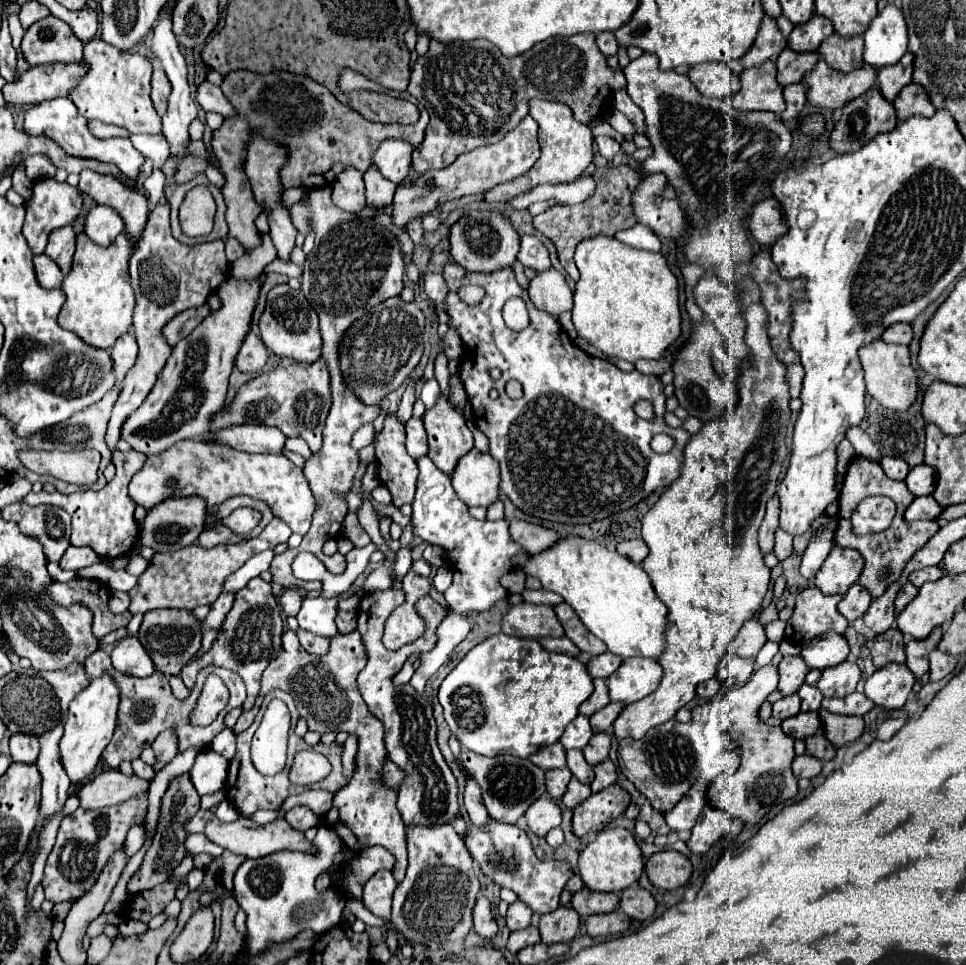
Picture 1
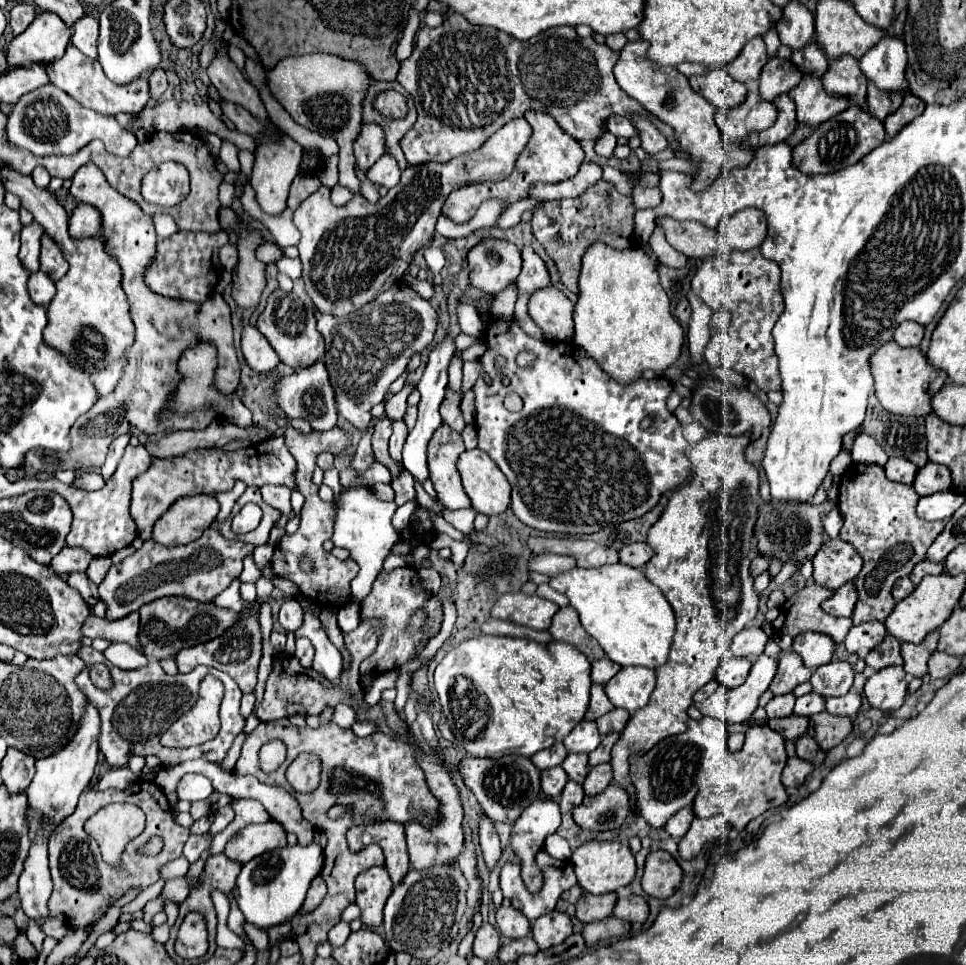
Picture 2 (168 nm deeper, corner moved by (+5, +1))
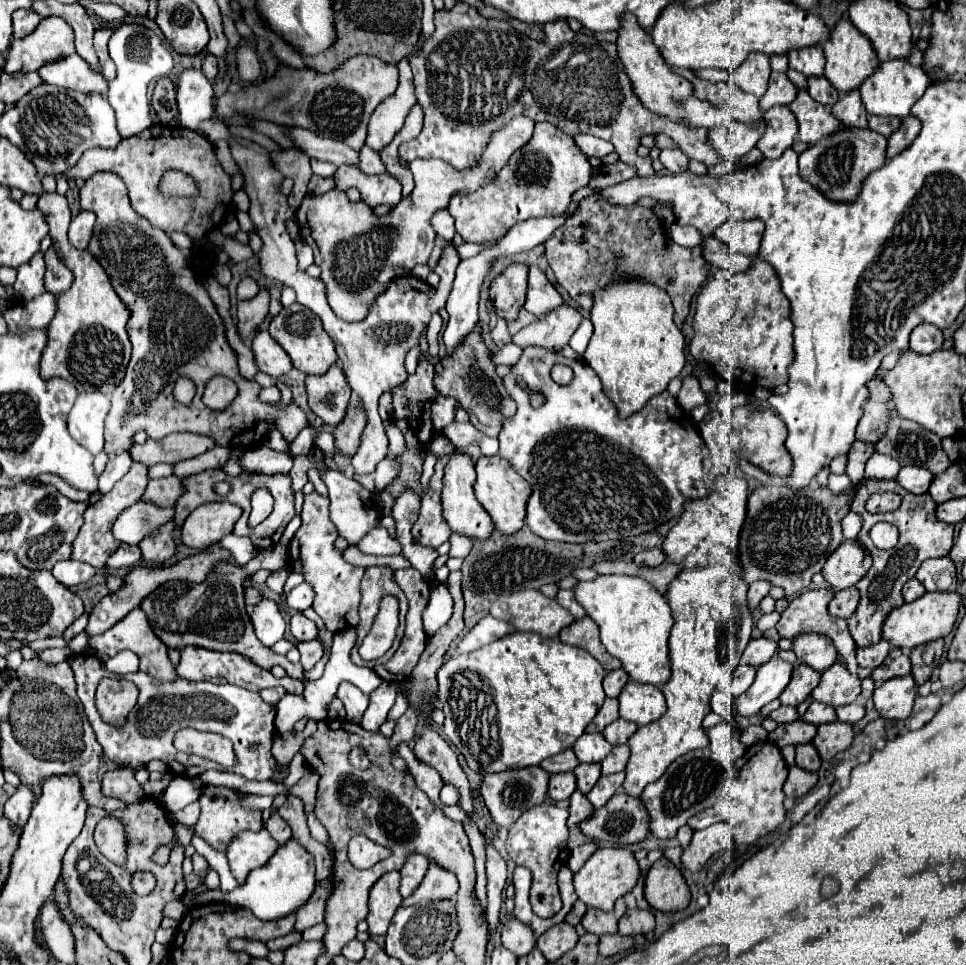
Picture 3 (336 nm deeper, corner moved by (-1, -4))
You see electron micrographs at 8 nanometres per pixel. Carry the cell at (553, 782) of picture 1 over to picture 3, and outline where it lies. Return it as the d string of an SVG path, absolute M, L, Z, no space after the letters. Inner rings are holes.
M558 773L550 775L550 785L548 785L548 795L554 801L568 799L576 791L576 777L574 773Z

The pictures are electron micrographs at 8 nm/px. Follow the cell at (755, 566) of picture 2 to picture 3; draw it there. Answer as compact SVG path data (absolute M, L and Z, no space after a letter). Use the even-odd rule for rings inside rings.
M756 581L756 583L752 583L748 587L748 605L750 605L750 609L756 609L758 607L758 603L768 595L770 587L772 585L768 581Z

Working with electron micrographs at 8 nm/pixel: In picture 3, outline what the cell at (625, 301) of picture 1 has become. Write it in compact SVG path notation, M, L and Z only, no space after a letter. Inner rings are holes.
M624 283L624 285L610 285L604 291L594 293L594 307L590 317L594 323L594 335L582 357L600 377L606 397L616 405L616 411L622 419L638 413L654 395L666 391L668 383L674 377L678 377L686 365L684 335L674 325L672 315L674 309L670 297L664 295L662 289L656 289L656 285Z

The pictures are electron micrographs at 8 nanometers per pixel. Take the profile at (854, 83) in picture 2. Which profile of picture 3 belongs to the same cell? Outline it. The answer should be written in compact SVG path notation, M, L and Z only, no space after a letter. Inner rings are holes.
M846 93L838 99L836 105L832 105L832 115L844 125L844 127L858 127L866 129L868 115L864 113L864 105L860 105L860 93Z

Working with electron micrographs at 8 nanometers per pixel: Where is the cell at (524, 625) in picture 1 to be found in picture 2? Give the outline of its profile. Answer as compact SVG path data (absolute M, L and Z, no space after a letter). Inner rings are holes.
M512 592L502 596L492 608L492 616L498 620L508 620L534 630L548 630L558 606L550 600L528 596L522 592Z

